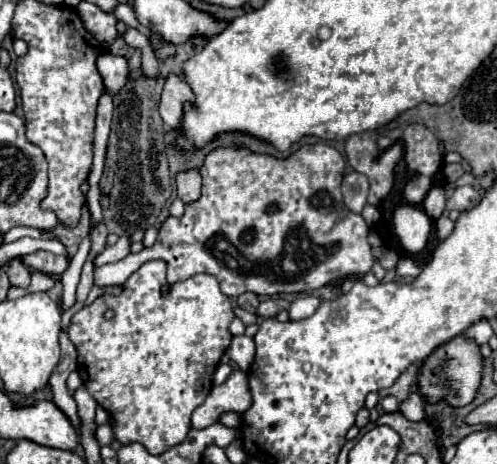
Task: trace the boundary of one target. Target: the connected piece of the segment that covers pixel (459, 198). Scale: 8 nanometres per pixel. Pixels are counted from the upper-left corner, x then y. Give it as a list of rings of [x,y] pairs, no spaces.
[[[465,185],[465,187],[457,187],[453,191],[453,195],[449,197],[447,201],[447,209],[457,209],[457,211],[467,211],[467,209],[473,209],[477,203],[479,203],[481,195],[479,191],[475,191],[473,187]]]

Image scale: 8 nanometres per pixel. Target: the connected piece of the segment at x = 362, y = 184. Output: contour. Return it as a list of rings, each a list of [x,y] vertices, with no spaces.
[[[349,173],[343,179],[343,203],[347,205],[347,209],[353,213],[361,213],[367,201],[367,191],[369,191],[367,177],[361,173]]]

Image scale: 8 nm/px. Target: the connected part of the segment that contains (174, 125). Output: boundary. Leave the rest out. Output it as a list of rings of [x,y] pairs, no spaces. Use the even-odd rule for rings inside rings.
[[[169,75],[165,81],[165,89],[159,103],[159,113],[165,125],[173,131],[181,129],[181,121],[185,115],[185,103],[193,103],[193,89],[175,75]]]

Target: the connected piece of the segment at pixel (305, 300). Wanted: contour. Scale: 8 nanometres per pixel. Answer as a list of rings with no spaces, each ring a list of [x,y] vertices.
[[[303,295],[303,297],[299,297],[299,299],[295,299],[295,301],[291,303],[291,307],[289,307],[289,317],[291,317],[291,319],[307,319],[307,317],[311,317],[311,315],[319,309],[321,303],[323,303],[321,297]]]

